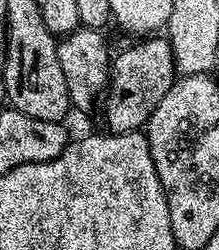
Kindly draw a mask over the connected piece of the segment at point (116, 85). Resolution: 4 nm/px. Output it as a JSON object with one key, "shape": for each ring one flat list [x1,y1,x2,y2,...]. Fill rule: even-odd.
{"shape":[[150,35,139,45,130,45,112,61,112,76,106,99,106,125,111,134,139,132,149,121,152,111,164,99,176,80,173,47,162,35]]}

